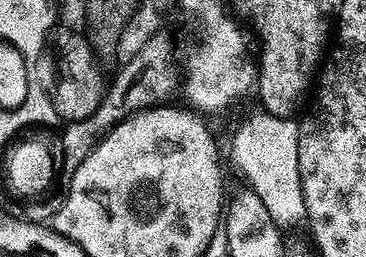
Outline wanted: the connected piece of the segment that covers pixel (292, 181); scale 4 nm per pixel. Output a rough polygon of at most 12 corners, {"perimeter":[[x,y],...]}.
{"perimeter":[[256,109],[233,159],[276,225],[307,215],[299,121]]}

